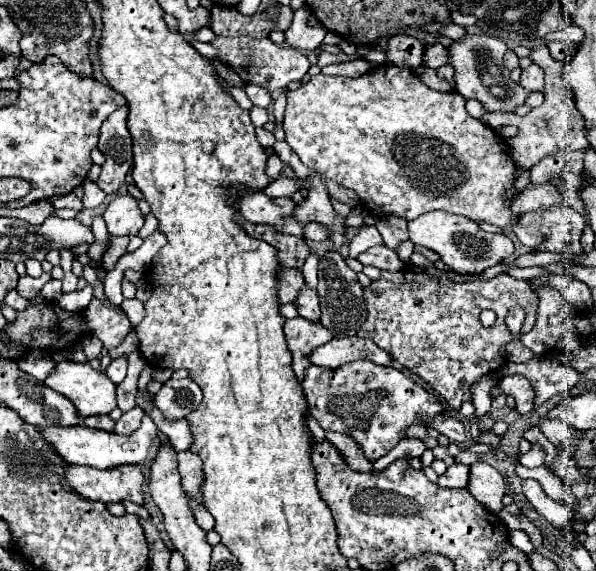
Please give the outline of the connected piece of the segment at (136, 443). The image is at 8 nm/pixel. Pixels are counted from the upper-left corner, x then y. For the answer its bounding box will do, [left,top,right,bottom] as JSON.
[40,417,158,469]

